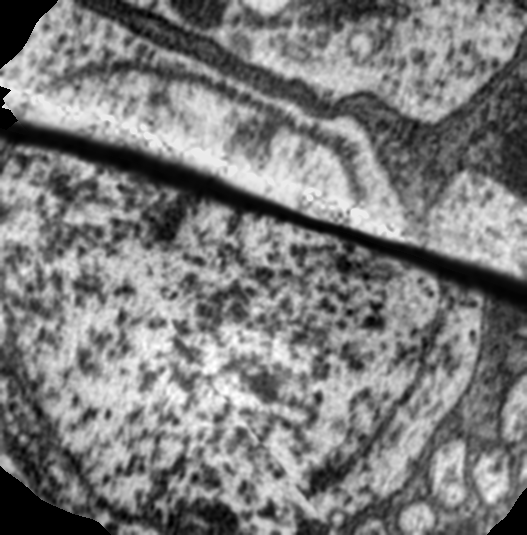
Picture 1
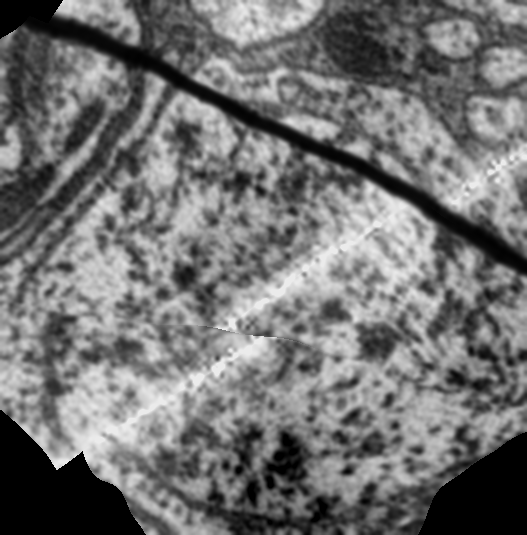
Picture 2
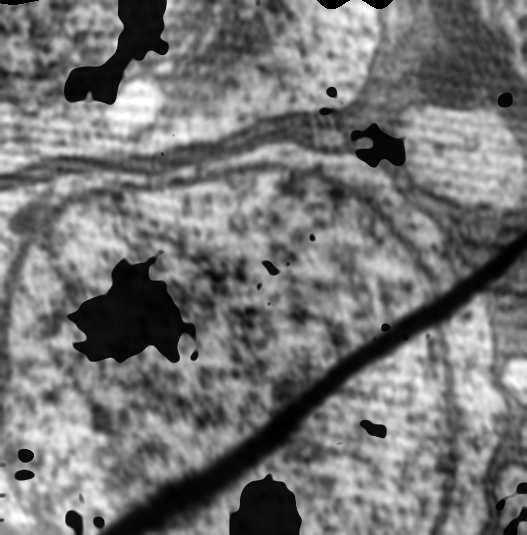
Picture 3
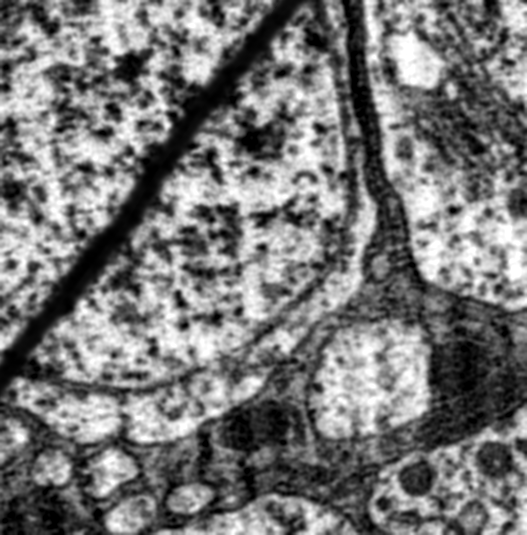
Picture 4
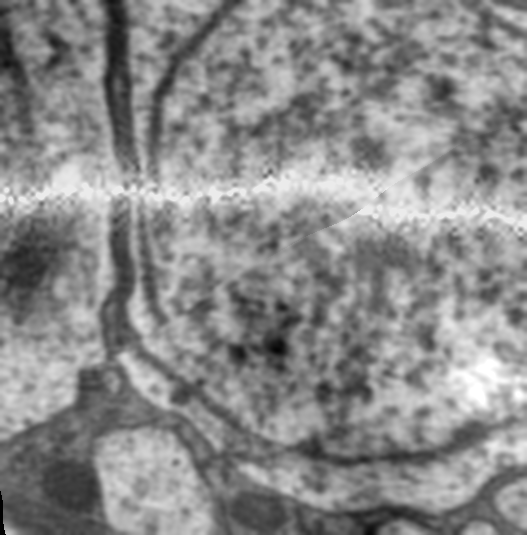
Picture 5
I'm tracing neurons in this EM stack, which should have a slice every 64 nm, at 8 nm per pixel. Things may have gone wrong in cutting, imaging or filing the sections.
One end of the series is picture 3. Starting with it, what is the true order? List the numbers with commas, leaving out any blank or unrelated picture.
3, 4, 5, 1, 2

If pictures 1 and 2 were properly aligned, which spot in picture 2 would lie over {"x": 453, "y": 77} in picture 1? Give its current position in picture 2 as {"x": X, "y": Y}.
{"x": 108, "y": 19}

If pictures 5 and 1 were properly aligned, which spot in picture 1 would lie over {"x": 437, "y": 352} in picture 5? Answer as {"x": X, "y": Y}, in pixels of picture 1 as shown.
{"x": 271, "y": 407}

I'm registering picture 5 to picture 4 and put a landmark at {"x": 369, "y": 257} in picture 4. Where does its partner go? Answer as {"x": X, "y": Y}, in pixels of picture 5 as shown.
{"x": 119, "y": 368}

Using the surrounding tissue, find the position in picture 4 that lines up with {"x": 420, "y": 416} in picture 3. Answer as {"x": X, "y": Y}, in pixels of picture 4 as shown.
{"x": 72, "y": 352}

